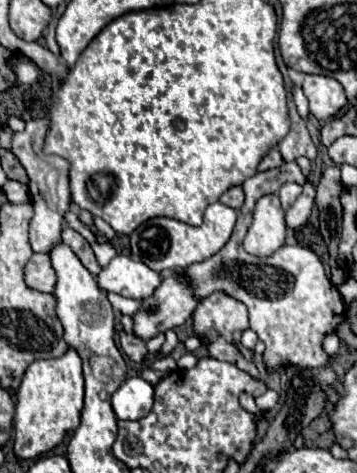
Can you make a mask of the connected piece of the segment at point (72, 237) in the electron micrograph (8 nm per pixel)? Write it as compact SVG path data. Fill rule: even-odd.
M63 228L63 242L77 254L77 258L83 262L83 266L91 272L91 274L99 274L99 264L97 264L97 260L95 260L95 254L93 254L93 250L91 250L91 246L89 246L89 242L79 234L79 232L75 232L73 228Z

